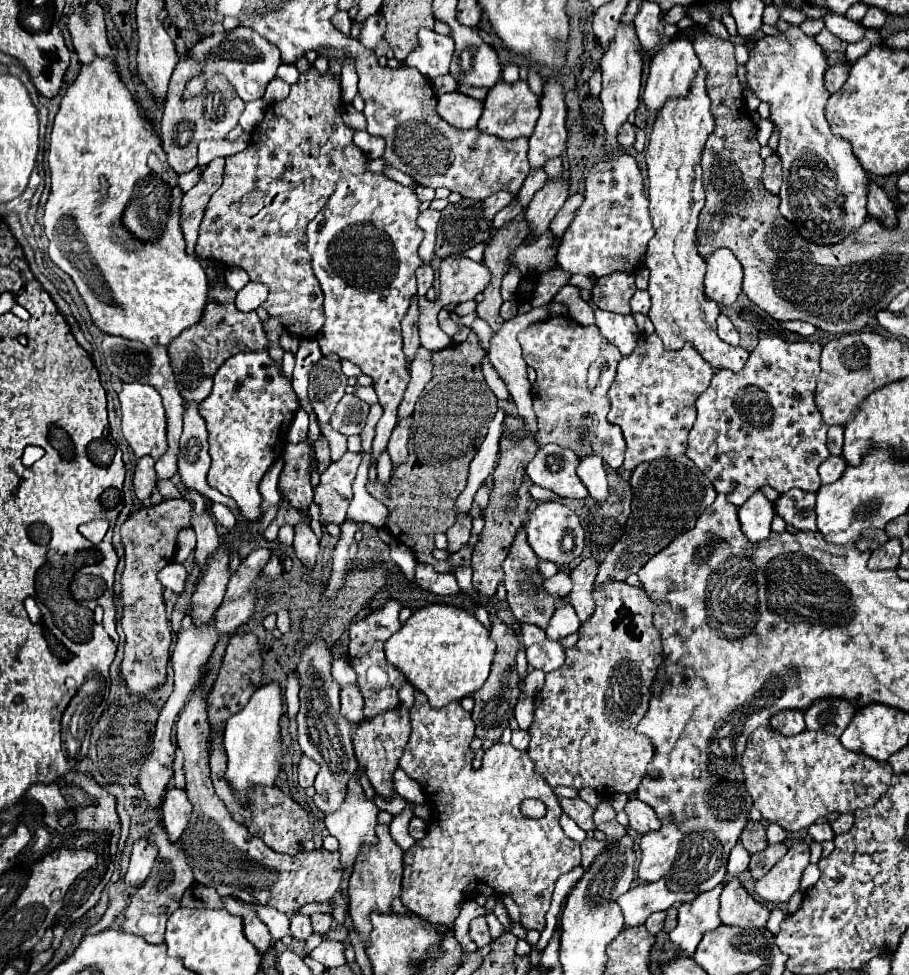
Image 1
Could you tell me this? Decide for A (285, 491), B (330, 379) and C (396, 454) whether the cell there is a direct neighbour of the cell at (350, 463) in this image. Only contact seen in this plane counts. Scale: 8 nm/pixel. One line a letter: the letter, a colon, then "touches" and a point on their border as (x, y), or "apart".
A: touches (312, 494)
B: apart
C: apart

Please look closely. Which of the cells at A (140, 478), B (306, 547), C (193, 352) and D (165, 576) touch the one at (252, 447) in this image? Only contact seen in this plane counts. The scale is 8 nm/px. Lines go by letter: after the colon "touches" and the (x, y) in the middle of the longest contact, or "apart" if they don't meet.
A: apart
B: apart
C: touches (223, 363)
D: apart

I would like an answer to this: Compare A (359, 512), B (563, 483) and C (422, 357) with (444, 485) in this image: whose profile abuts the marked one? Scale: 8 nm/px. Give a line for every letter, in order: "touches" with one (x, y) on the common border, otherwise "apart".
A: touches (377, 501)
B: apart
C: touches (425, 384)

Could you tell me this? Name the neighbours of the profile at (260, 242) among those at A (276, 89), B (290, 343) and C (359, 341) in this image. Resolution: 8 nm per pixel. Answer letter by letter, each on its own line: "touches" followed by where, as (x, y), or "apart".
A: touches (282, 99)
B: touches (293, 334)
C: touches (309, 252)

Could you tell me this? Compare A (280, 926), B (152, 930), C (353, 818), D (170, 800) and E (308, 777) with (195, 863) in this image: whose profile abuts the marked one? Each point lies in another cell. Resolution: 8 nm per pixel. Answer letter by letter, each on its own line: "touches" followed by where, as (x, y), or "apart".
A: touches (271, 907)
B: touches (192, 874)
C: touches (340, 859)
D: touches (190, 813)
E: apart

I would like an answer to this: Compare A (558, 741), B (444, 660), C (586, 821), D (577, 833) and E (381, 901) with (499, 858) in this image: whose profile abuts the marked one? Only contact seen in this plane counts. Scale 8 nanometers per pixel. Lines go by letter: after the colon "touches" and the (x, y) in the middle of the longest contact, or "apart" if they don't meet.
A: touches (536, 771)
B: touches (428, 701)
C: touches (560, 805)
D: touches (564, 831)
E: touches (402, 873)

